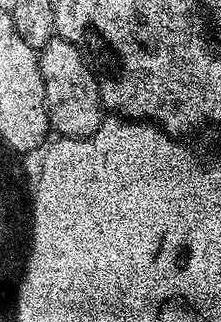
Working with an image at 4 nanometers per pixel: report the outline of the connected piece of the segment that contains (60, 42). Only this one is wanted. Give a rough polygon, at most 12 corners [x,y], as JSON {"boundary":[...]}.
{"boundary":[[56,35],[39,52],[51,130],[94,134],[104,120],[98,80]]}

